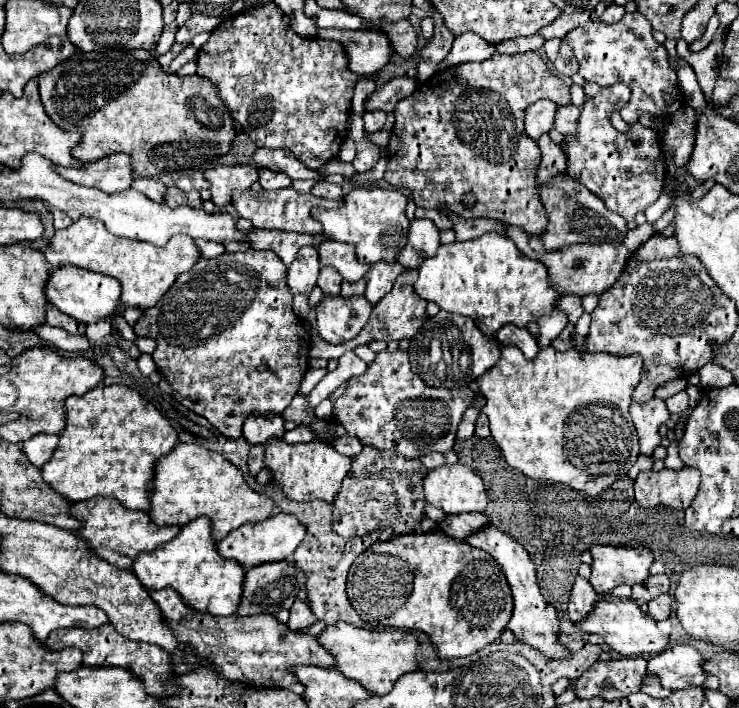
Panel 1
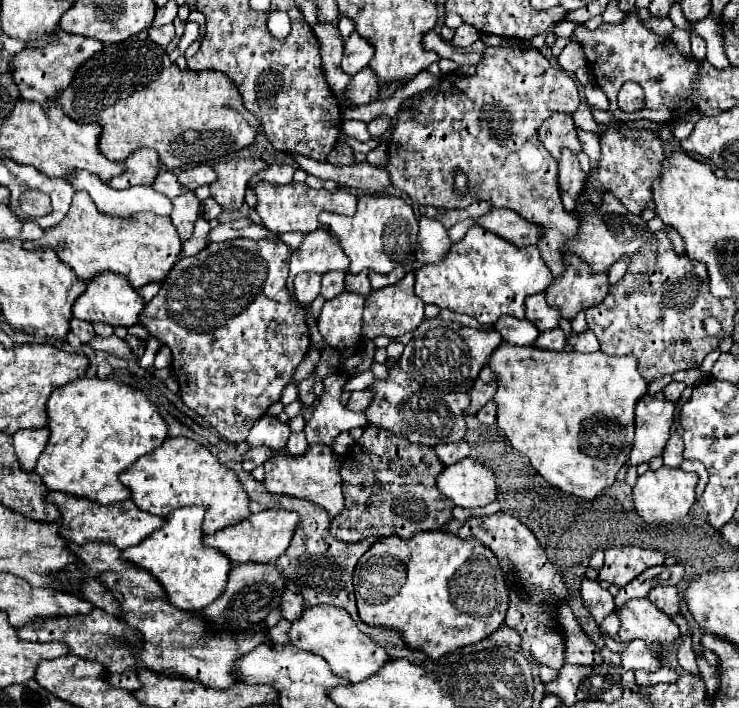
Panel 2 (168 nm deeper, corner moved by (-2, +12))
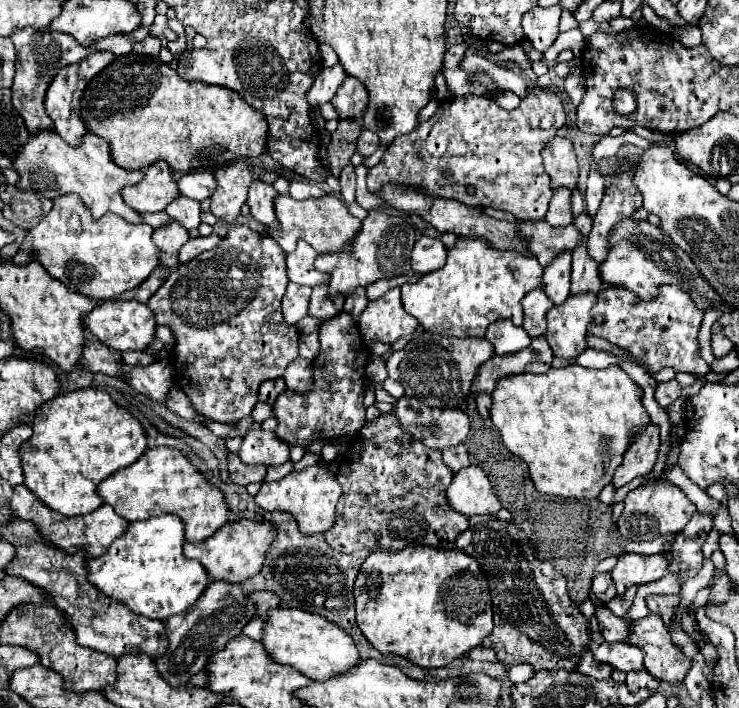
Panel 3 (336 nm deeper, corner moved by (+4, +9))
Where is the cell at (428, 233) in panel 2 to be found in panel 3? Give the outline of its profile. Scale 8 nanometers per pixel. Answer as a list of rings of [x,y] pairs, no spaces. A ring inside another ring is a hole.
[[[422,235],[412,249],[412,269],[416,273],[430,273],[446,263],[446,247],[440,239]]]

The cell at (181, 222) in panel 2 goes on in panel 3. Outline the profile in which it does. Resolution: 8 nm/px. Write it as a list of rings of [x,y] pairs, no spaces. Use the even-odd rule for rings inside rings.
[[[170,219],[166,225],[156,229],[152,239],[160,249],[160,265],[166,265],[170,271],[174,271],[180,265],[176,255],[180,247],[188,241],[188,237],[190,237],[188,231],[184,231],[184,227],[180,227],[180,223],[176,223],[174,219]]]

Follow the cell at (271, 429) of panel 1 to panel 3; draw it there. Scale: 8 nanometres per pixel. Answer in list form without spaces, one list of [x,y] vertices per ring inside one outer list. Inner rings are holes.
[[[262,427],[252,429],[244,439],[238,451],[238,457],[244,463],[262,463],[262,465],[280,465],[288,461],[288,447],[276,439],[274,431],[264,431]]]

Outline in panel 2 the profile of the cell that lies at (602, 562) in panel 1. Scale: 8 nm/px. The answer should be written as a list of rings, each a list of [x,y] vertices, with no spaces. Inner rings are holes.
[[[624,546],[624,548],[608,548],[604,566],[600,570],[600,580],[616,584],[618,588],[632,582],[644,570],[652,566],[662,566],[666,556],[658,550],[644,550],[638,546]]]

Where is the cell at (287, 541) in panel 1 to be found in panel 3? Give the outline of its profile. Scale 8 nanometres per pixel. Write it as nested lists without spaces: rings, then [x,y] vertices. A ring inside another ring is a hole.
[[[232,521],[220,527],[212,537],[200,541],[200,543],[186,543],[184,555],[190,559],[198,559],[206,571],[210,581],[230,581],[230,583],[242,583],[244,579],[260,573],[260,567],[264,565],[266,551],[276,539],[276,527],[270,523],[256,523],[256,521]]]

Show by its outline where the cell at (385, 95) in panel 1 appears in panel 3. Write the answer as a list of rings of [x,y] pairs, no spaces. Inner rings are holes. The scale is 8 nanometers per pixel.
[[[348,77],[336,91],[332,105],[338,111],[340,119],[360,117],[364,113],[364,107],[368,105],[368,89],[358,79]]]

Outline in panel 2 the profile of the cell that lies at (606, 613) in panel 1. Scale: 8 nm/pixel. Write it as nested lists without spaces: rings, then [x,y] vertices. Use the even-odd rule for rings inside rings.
[[[640,598],[640,600],[630,600],[626,602],[624,608],[616,610],[618,616],[620,616],[620,622],[622,622],[622,628],[618,632],[620,640],[622,642],[632,642],[634,638],[642,638],[644,642],[648,644],[670,644],[674,642],[676,638],[680,638],[680,630],[678,626],[672,622],[670,616],[666,616],[660,608],[656,608],[654,604],[650,604],[650,600],[646,598]]]

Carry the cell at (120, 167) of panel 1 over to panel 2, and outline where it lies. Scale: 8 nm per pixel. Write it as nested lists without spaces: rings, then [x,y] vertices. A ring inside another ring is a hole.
[[[144,148],[134,152],[130,158],[124,160],[126,172],[116,176],[108,186],[116,190],[124,190],[130,186],[152,186],[160,174],[160,158],[158,152],[152,148]]]

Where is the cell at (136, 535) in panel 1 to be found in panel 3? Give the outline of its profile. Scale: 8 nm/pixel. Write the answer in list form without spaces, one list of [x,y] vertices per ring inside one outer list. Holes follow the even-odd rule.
[[[24,485],[14,487],[14,495],[10,499],[10,505],[12,505],[12,511],[14,511],[16,517],[36,523],[40,533],[44,535],[44,539],[50,541],[52,545],[64,549],[66,553],[82,549],[90,557],[100,557],[100,555],[104,555],[104,551],[108,551],[108,547],[116,541],[116,537],[124,535],[124,531],[128,529],[128,521],[124,521],[124,517],[116,515],[116,511],[112,507],[108,507],[106,503],[100,505],[96,511],[88,513],[88,515],[66,517],[66,515],[60,515],[60,513],[52,511],[50,507],[44,507],[44,503],[40,503],[36,499],[36,495],[32,495],[28,491],[28,487],[24,487]]]

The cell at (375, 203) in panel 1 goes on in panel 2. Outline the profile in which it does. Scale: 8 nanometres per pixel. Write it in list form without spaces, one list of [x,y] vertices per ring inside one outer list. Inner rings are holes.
[[[362,194],[358,196],[358,212],[354,216],[330,216],[322,212],[322,216],[318,216],[318,222],[326,224],[344,254],[350,258],[350,274],[358,274],[362,270],[388,274],[390,270],[400,266],[408,268],[416,260],[414,254],[418,246],[418,220],[410,204],[396,196]]]

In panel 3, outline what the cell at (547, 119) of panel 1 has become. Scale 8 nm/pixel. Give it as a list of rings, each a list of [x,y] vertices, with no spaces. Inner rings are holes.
[[[554,137],[544,145],[542,151],[546,173],[550,175],[552,189],[568,187],[574,189],[578,185],[578,159],[574,153],[574,145],[566,137]]]

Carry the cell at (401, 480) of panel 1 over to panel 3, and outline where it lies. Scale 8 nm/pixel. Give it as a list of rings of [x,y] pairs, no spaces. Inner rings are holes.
[[[394,415],[376,417],[360,429],[358,437],[352,441],[352,447],[348,447],[348,451],[338,459],[336,479],[342,487],[342,497],[336,505],[336,523],[332,531],[324,533],[328,545],[340,553],[354,553],[360,549],[398,551],[410,545],[452,549],[460,531],[468,529],[468,519],[452,511],[446,501],[446,487],[450,485],[452,475],[454,473],[444,465],[440,451],[432,451],[418,439],[412,439],[412,435],[400,429]]]

